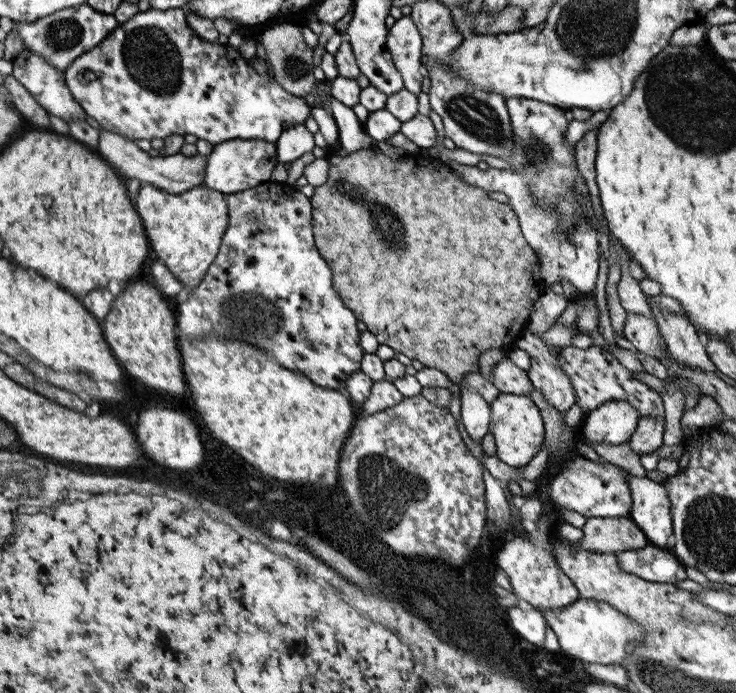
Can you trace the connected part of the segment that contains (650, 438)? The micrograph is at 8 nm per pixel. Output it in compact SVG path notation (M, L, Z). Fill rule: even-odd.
M644 416L639 419L636 431L629 440L630 448L636 456L644 456L663 444L664 432L665 426L662 424L662 420L652 418L652 416Z

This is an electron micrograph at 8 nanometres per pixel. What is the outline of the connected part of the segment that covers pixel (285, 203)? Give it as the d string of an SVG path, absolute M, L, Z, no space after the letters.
M268 180L242 192L230 194L226 196L226 200L229 216L227 229L224 231L218 254L214 262L208 267L204 278L198 286L189 290L186 302L179 304L176 312L178 336L190 337L191 339L194 337L226 337L230 340L246 341L262 348L267 357L274 358L280 365L305 374L314 384L330 390L344 391L351 373L360 371L362 355L365 352L359 344L361 332L356 327L359 320L353 310L346 308L343 300L338 296L336 289L333 287L332 270L330 270L328 263L320 256L316 248L313 237L310 199L288 183L276 183Z

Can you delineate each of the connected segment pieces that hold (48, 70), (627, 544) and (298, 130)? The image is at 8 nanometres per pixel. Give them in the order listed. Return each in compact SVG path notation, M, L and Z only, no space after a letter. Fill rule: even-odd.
M24 50L12 61L12 76L22 83L32 93L32 96L47 110L48 113L59 116L64 121L85 121L87 112L74 100L68 86L66 86L64 73L52 66L46 59L38 54Z
M629 517L586 518L584 537L578 543L584 550L599 553L622 553L652 544Z
M304 123L290 125L281 132L275 142L278 162L293 162L306 153L312 153L315 146L314 135Z

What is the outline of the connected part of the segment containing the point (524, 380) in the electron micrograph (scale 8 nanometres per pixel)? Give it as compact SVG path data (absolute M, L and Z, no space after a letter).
M508 357L494 366L489 380L500 393L530 396L530 392L536 390L527 371L516 367Z

